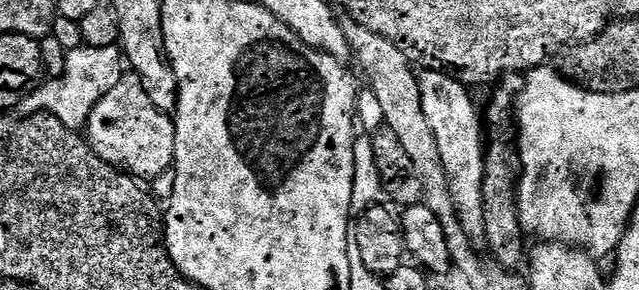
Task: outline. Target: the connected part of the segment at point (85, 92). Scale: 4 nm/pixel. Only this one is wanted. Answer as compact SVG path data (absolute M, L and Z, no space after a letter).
M118 46L109 48L78 47L67 53L65 69L60 75L48 78L40 83L37 90L29 93L19 102L19 115L36 115L42 111L57 117L61 125L82 132L89 121L89 113L117 85L117 81L125 74L125 59Z

